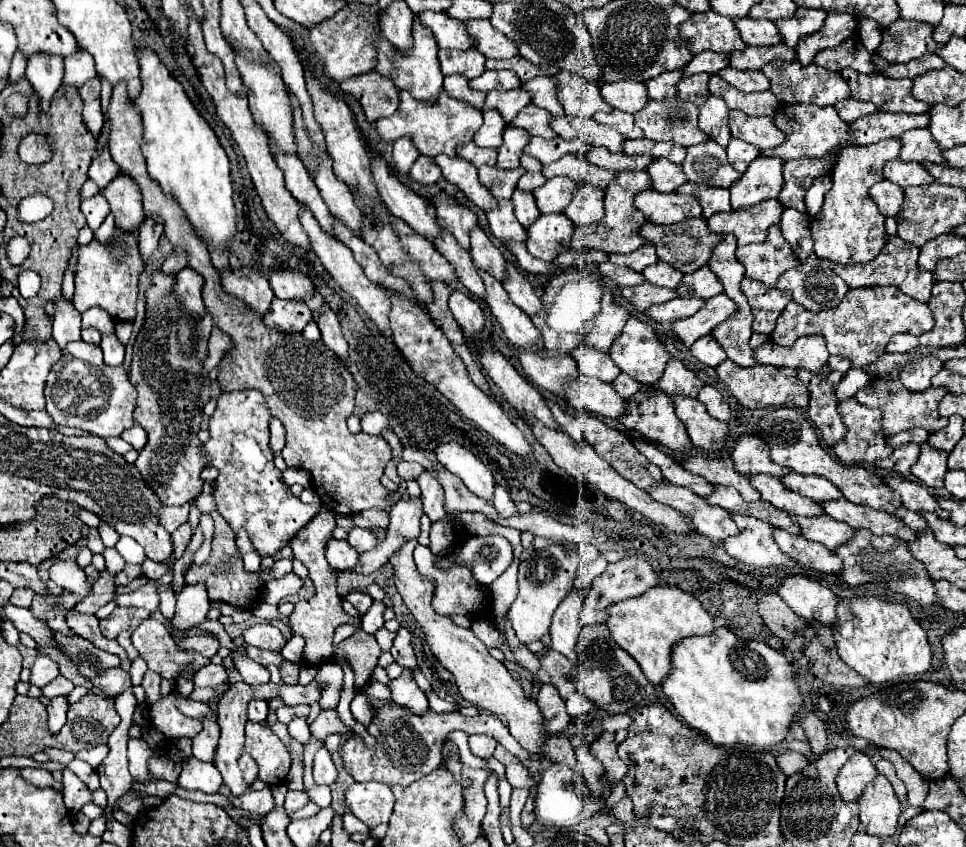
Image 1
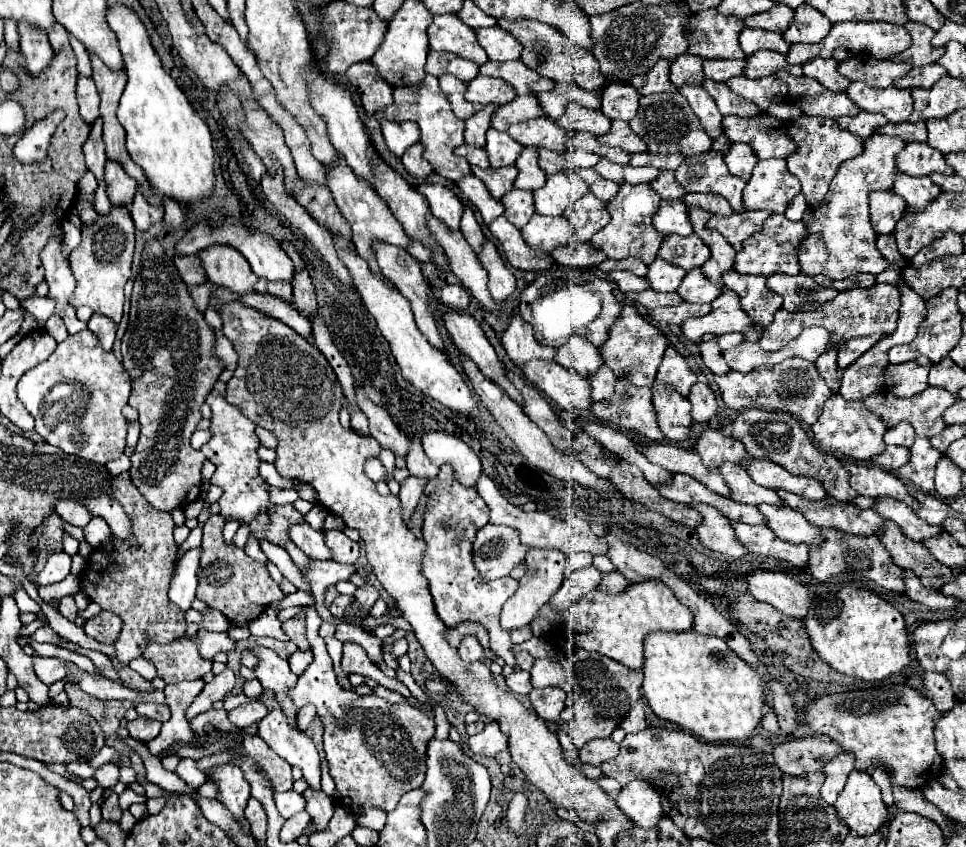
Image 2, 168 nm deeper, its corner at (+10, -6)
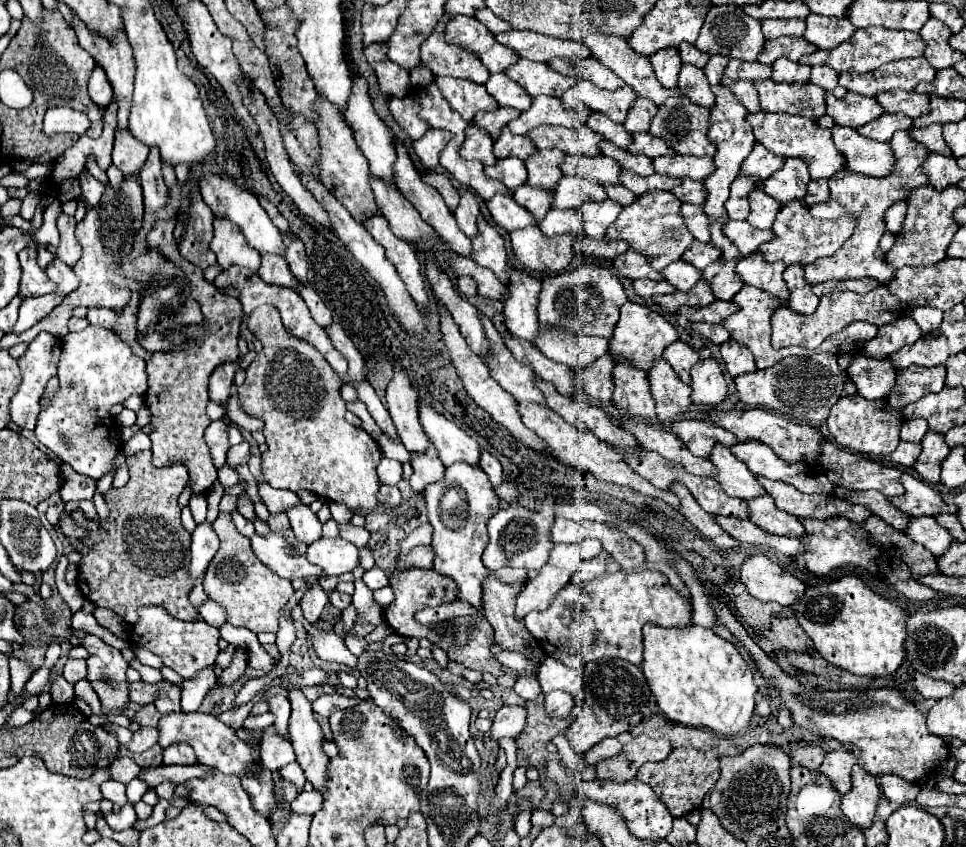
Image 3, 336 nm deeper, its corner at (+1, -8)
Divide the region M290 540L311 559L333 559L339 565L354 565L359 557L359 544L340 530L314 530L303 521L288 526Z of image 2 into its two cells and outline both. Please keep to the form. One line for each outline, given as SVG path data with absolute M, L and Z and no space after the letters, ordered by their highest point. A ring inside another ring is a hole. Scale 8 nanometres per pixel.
M303 521L288 526L290 540L311 559L330 560L331 550L327 549L324 541L324 532L314 530L309 523Z
M325 531L324 541L327 549L332 552L332 559L339 565L354 565L360 555L358 542L350 540L343 531Z

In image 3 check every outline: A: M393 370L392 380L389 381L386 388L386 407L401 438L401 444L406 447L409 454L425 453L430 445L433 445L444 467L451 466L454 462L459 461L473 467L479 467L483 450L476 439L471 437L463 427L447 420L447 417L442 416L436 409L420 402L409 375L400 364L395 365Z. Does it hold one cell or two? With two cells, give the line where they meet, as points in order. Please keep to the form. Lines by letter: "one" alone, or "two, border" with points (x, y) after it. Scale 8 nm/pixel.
A: two, border (420, 402), (418, 404), (419, 422), (431, 444)

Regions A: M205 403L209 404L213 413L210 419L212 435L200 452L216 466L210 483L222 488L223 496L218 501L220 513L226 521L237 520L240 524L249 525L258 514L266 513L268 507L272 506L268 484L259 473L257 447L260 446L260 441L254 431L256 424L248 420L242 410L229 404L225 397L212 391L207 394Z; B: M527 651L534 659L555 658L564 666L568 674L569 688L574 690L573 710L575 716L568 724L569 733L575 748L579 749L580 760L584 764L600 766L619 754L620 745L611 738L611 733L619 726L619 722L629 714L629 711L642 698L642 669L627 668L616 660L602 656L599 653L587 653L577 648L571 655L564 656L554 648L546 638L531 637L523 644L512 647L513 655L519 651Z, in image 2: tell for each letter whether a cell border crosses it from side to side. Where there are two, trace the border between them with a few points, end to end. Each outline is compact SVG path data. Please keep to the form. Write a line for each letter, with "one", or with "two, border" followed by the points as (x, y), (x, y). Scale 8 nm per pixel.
A: one
B: two, border (608, 737), (590, 739), (579, 749)

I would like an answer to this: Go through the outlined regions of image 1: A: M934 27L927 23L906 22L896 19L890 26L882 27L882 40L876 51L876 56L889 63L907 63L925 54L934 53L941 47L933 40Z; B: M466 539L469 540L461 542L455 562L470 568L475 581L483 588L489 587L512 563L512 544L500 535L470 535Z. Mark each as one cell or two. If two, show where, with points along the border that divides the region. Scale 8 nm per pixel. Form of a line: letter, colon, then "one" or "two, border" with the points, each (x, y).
A: one
B: one

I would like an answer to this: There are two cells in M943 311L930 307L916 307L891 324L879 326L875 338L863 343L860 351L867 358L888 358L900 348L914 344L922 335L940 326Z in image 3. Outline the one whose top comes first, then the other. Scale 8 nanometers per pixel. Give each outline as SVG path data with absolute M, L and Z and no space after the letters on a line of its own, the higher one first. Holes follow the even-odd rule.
M916 307L907 314L911 315L912 320L916 321L916 325L924 334L938 328L943 319L943 311L930 307Z
M905 314L891 324L879 326L876 337L863 343L858 353L867 358L888 358L900 348L914 344L922 335L924 333L916 325L916 321L912 320L911 315Z

